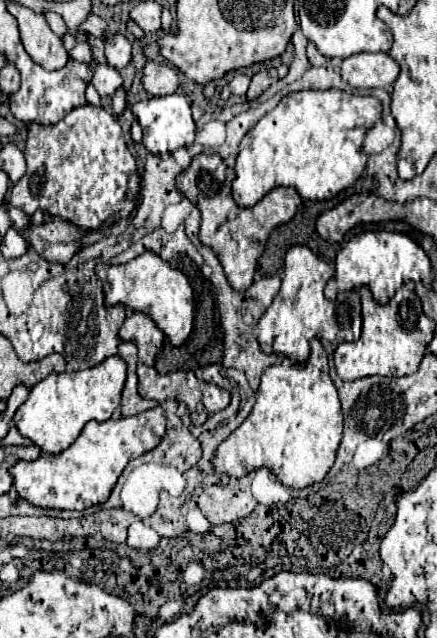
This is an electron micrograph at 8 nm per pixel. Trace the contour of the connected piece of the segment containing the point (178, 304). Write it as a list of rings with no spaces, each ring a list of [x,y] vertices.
[[[147,251],[125,265],[107,265],[103,269],[103,291],[107,307],[121,303],[133,311],[145,313],[165,333],[173,347],[183,346],[189,339],[196,308],[193,289],[187,277],[179,269],[173,269],[159,255]]]

